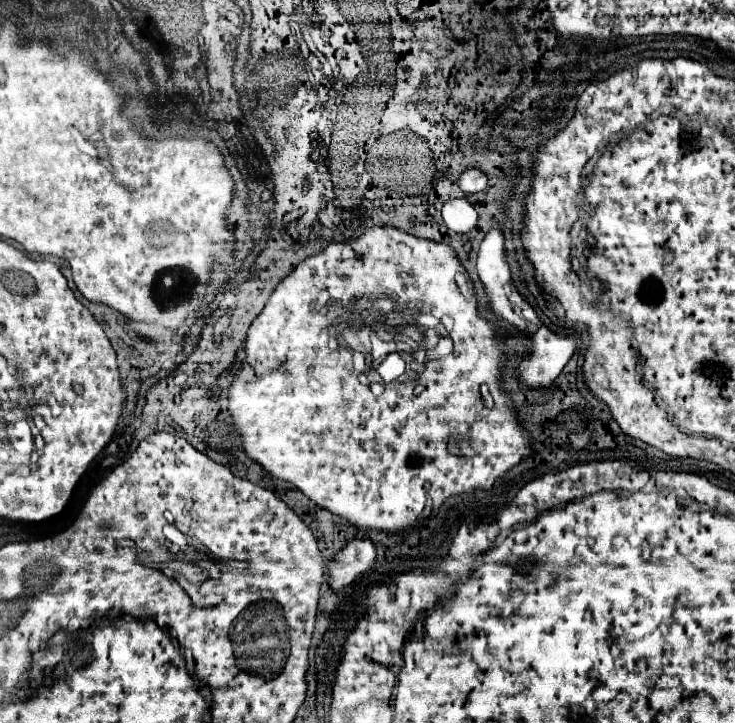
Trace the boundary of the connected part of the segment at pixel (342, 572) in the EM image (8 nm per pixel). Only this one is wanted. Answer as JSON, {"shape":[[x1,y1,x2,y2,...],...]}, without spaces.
{"shape":[[355,539,347,543,329,567,329,585,335,593,357,581,365,571,373,567,375,545,367,539]]}

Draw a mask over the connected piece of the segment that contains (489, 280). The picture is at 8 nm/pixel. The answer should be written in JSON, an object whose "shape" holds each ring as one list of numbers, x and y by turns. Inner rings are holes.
{"shape":[[495,223,485,239,481,241,481,249,479,249,479,255,477,255,477,271,479,271,479,277,485,285,485,291,489,295,489,307,503,319,507,319,513,327,517,329,525,329,527,321,515,311,515,305,523,305,523,307,531,307,523,295,517,291,515,283,513,283,513,277,511,277,511,269,509,269,509,263,507,263,507,251,505,251,505,235,503,235,503,229,499,223]]}

